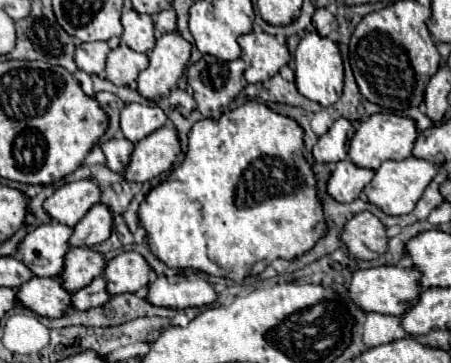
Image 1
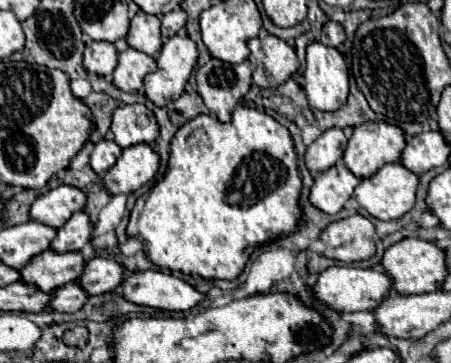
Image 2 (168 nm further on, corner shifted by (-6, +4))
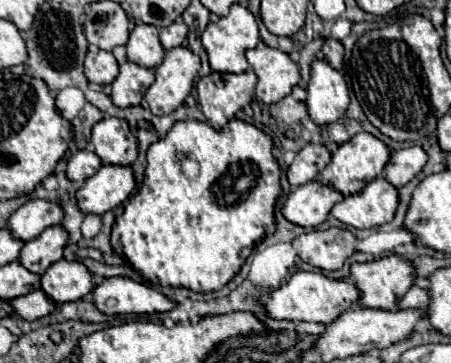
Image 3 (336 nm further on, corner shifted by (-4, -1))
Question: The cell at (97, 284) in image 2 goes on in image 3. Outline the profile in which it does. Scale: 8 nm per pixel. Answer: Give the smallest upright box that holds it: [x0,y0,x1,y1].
[40,260,92,304]

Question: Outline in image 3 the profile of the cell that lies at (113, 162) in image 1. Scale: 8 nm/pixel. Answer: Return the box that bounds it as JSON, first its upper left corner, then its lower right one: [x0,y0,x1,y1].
[66,150,102,182]

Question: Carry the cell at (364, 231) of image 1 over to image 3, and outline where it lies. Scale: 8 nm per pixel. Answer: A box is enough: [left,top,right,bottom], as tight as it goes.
[292,228,356,270]

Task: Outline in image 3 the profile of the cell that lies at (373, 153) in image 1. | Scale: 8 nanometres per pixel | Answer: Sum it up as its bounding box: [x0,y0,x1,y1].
[320,132,390,196]

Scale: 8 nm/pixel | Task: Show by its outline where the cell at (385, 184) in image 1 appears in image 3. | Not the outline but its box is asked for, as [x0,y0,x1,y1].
[330,176,398,228]

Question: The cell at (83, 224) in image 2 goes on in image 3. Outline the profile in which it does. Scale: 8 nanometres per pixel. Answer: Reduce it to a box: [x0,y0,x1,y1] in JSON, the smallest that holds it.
[18,226,66,274]

